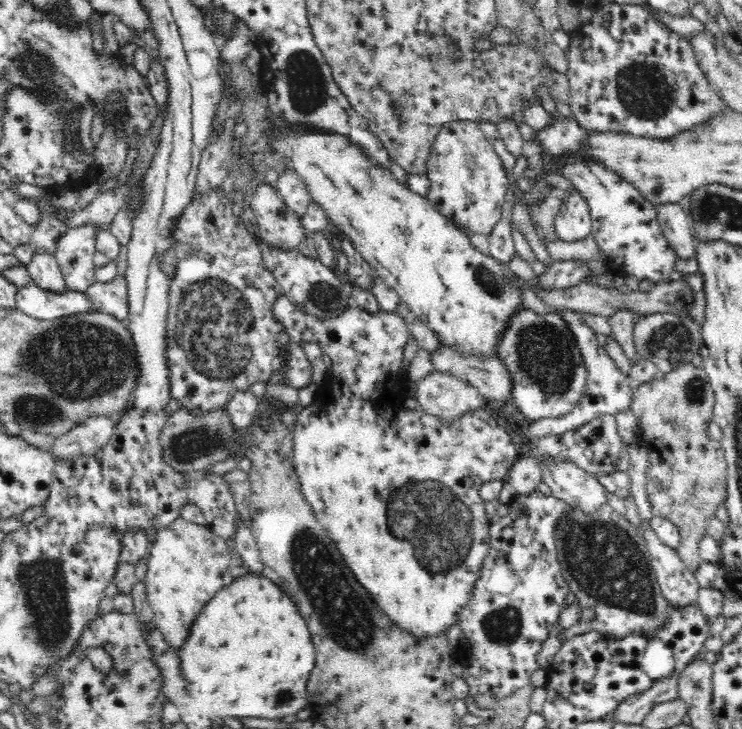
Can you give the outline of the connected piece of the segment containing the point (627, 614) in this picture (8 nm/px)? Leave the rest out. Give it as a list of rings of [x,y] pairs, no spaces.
[[[603,497],[589,507],[578,510],[572,507],[572,510],[568,510],[557,522],[555,528],[557,559],[561,565],[561,574],[570,587],[574,619],[570,625],[559,630],[553,646],[561,640],[590,631],[614,639],[626,639],[628,635],[642,635],[644,639],[654,639],[660,629],[667,627],[672,607],[662,595],[656,573],[648,563],[645,550],[637,544],[638,536],[634,534],[632,526],[620,518],[621,514],[622,511],[614,501]]]

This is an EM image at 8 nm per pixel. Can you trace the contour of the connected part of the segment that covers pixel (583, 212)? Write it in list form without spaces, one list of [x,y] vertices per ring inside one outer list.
[[[571,187],[568,200],[564,201],[553,225],[558,238],[571,243],[591,235],[592,224],[588,203],[578,190]]]

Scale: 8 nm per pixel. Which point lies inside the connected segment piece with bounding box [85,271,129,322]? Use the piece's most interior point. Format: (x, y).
(110, 297)

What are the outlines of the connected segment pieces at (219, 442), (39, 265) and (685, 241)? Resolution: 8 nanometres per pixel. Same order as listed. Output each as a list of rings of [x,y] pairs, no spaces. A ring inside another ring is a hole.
[[[227,404],[216,410],[208,410],[204,414],[190,412],[186,408],[176,407],[163,428],[163,456],[174,465],[178,472],[191,473],[206,471],[217,461],[225,461],[232,457],[245,465],[245,452],[248,450],[250,432],[234,426],[226,413]]]
[[[36,250],[26,267],[29,269],[33,283],[40,288],[52,292],[64,292],[67,289],[55,255],[45,250]]]
[[[664,202],[664,204],[656,204],[655,209],[660,228],[671,247],[680,260],[690,267],[697,253],[697,245],[692,234],[692,219],[686,212],[684,204]]]

